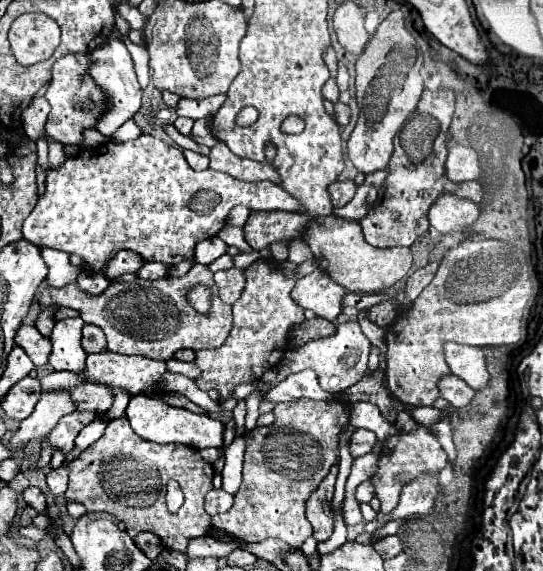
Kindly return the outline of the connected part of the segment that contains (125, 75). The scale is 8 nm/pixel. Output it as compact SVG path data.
M123 41L105 43L103 47L91 51L91 59L93 59L93 65L91 65L89 75L93 75L93 79L99 81L103 91L107 91L107 95L109 95L107 101L111 103L111 109L101 115L101 119L97 123L97 131L101 131L103 137L111 139L111 135L139 111L139 107L141 107L141 85L139 85L135 69L133 69L131 53L127 51Z

